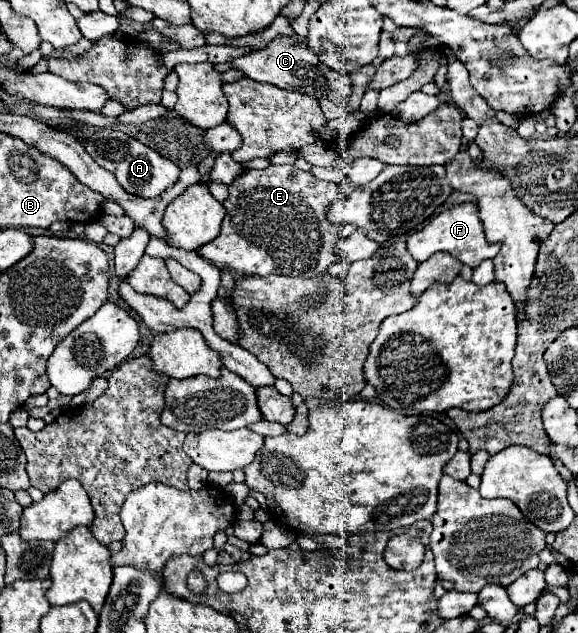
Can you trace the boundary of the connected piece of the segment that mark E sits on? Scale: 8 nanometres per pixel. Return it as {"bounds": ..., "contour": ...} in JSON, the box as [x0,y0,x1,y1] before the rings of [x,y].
{"bounds":[196,164,356,300],"contour":[[[270,164],[264,170],[246,170],[242,176],[238,176],[228,186],[228,198],[224,200],[226,218],[222,224],[222,232],[218,234],[218,238],[196,250],[200,258],[222,268],[224,278],[218,290],[218,298],[232,300],[232,290],[240,276],[268,276],[268,274],[286,274],[302,278],[322,276],[334,262],[342,258],[338,256],[338,244],[356,230],[354,224],[330,224],[330,220],[326,220],[328,204],[332,204],[334,200],[342,200],[338,184],[318,180],[310,172],[302,172],[292,164],[284,166]]]}

